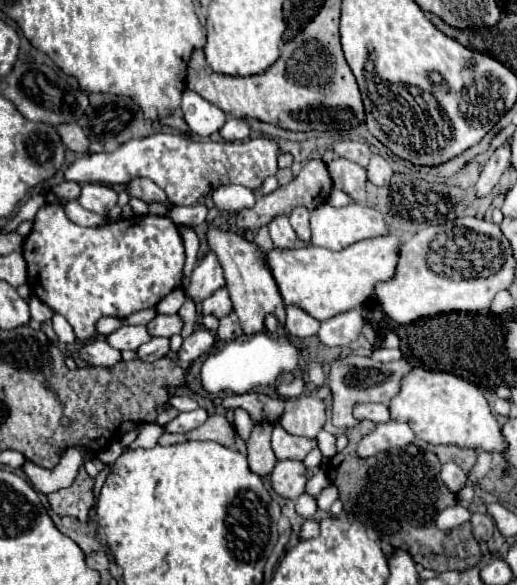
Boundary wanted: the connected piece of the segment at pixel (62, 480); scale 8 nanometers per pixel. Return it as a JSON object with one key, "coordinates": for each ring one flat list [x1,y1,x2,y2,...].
{"coordinates":[[67,450,59,462,59,466,51,468,51,470,43,470,41,466,35,466,33,462,25,462,23,464,23,472,27,474,27,478,31,480,33,488,43,492,43,494,49,494,49,492,55,492,55,490,61,490,61,488,67,488,73,480,75,480,75,474,79,470,79,466,83,462,87,462,93,454,87,452,87,450]]}

